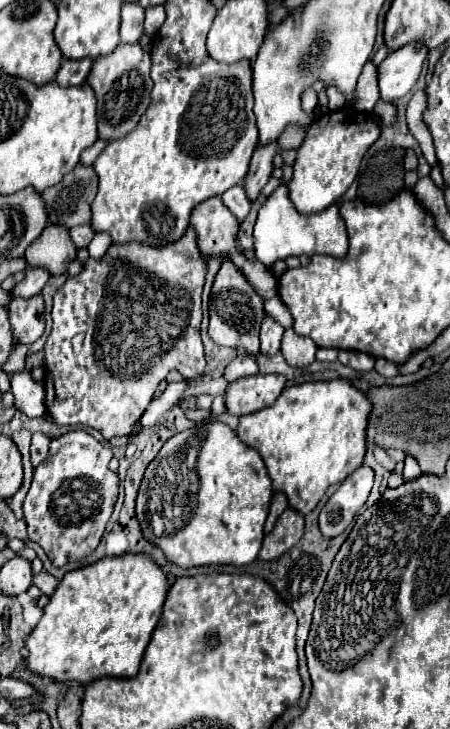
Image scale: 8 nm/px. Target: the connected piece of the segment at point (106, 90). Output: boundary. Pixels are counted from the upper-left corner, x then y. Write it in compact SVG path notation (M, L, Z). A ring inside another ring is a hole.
M120 44L112 54L94 60L94 66L86 80L98 98L98 134L104 140L116 140L126 136L146 112L150 104L150 56L136 44Z

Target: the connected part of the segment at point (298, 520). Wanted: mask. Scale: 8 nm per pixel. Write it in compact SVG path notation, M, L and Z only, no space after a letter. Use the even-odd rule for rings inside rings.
M286 508L276 520L274 530L264 536L264 544L258 558L260 560L280 558L286 550L290 550L290 546L294 546L294 542L298 542L302 530L304 530L304 516L294 514L294 510Z

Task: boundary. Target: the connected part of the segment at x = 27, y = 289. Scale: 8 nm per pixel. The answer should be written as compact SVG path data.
M26 268L24 272L24 280L20 284L16 284L16 288L12 290L12 296L20 296L20 298L30 298L42 292L44 284L50 280L50 272L44 268Z

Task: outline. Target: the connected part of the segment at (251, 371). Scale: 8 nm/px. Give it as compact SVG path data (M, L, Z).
M240 354L240 356L236 356L232 362L230 362L230 366L226 368L226 380L228 382L234 382L234 380L238 380L238 378L242 378L242 376L254 376L254 374L258 374L258 364L256 364L256 360L252 358L252 356L246 356L246 354Z

